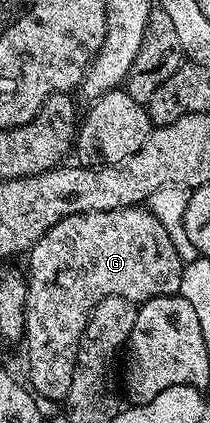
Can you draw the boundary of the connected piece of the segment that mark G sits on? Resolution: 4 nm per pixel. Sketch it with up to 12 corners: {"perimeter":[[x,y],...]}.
{"perimeter":[[144,206],[63,217],[29,248],[27,383],[63,401],[95,305],[178,294]]}

